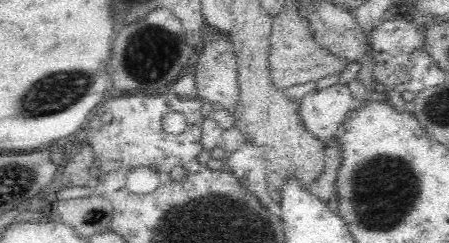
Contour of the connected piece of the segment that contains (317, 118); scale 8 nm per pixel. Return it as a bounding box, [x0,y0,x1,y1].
[298,83,357,143]

